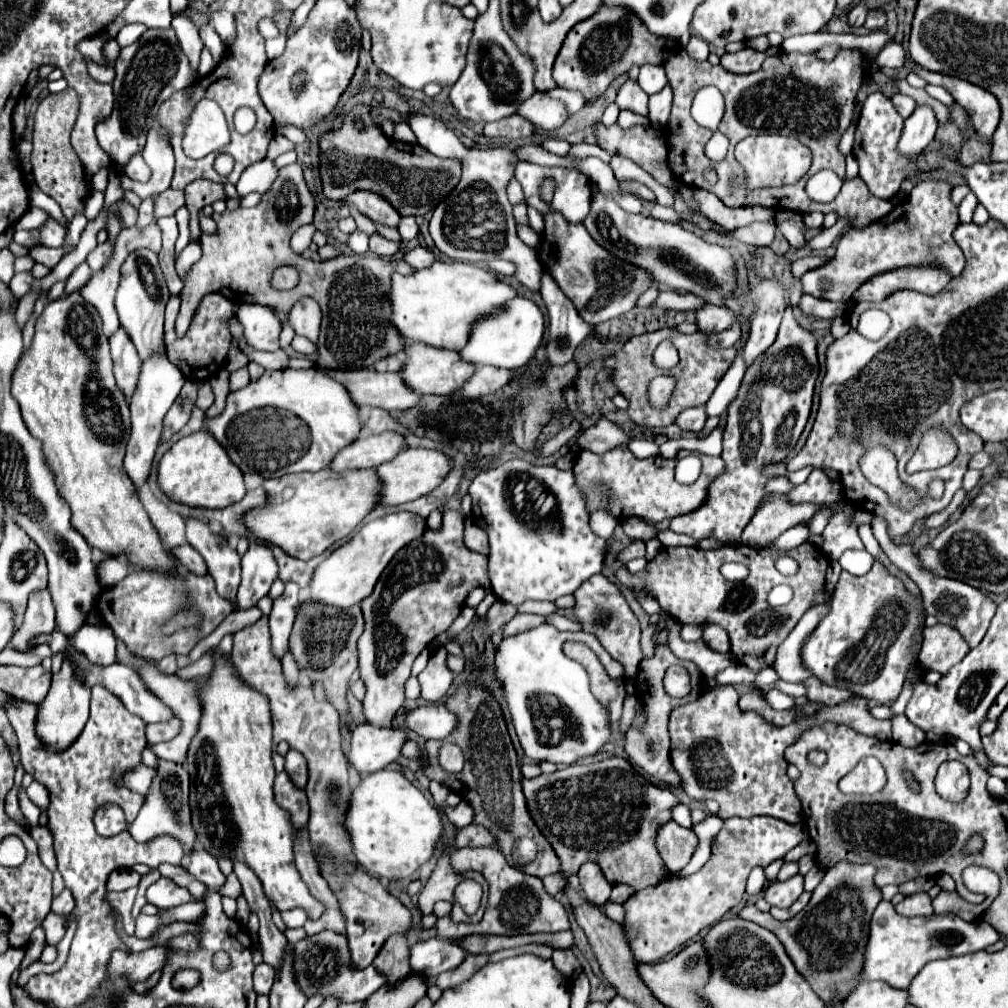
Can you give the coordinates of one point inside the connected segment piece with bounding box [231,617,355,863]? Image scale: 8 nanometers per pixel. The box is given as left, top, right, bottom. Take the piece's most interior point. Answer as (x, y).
(311, 727)

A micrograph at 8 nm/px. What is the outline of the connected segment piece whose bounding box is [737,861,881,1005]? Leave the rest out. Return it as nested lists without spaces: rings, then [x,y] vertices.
[[[841,861],[825,873],[823,881],[813,891],[809,905],[797,917],[789,921],[777,921],[771,917],[771,913],[763,913],[755,905],[741,907],[737,915],[773,931],[785,945],[787,955],[811,985],[811,989],[823,1001],[835,1001],[839,1005],[841,999],[857,983],[861,983],[869,921],[881,901],[881,891],[873,883],[875,873],[877,869],[873,865],[855,865]]]

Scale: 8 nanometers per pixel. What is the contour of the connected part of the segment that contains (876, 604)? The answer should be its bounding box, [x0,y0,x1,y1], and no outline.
[801,563,921,703]

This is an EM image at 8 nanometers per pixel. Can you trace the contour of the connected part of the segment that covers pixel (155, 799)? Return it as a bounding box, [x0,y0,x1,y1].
[127,759,199,853]

